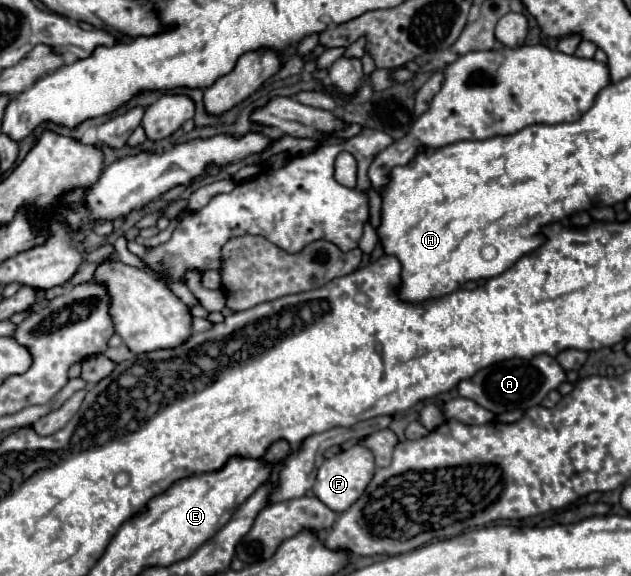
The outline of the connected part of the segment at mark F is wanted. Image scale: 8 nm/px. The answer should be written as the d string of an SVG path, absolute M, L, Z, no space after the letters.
M357 444L357 446L349 448L349 450L339 452L339 454L333 456L333 458L327 458L327 460L321 464L321 468L319 468L319 472L317 472L317 480L315 480L315 484L313 484L313 492L315 492L315 496L317 496L323 504L327 504L333 512L345 512L345 510L363 494L363 490L367 488L369 480L373 478L373 472L375 472L373 454L371 454L365 446Z

